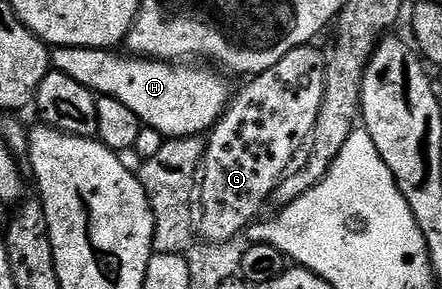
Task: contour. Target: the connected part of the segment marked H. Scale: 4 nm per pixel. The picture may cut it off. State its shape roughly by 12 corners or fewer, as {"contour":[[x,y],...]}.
{"contour":[[61,45],[54,72],[167,139],[206,134],[233,96],[199,63]]}

